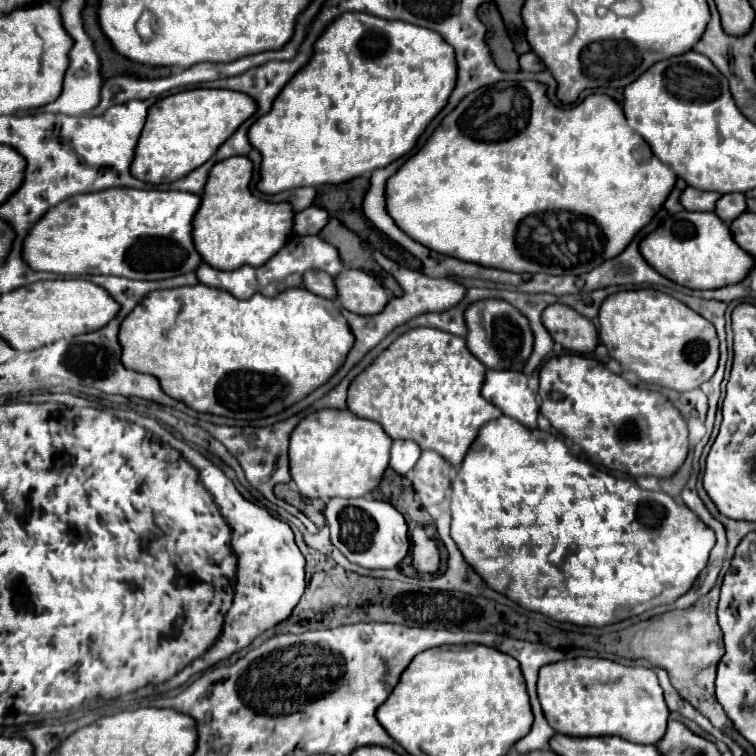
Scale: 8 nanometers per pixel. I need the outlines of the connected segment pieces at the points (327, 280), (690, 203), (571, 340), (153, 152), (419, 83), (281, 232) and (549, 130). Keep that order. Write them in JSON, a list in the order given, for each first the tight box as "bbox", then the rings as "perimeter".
[{"bbox":[304,272,336,300],"perimeter":[[[306,272],[304,274],[304,288],[312,290],[314,294],[322,298],[336,300],[336,284],[334,278],[328,276],[326,272]]]},{"bbox":[680,188,720,212],"perimeter":[[[686,188],[680,196],[680,202],[686,210],[714,212],[716,200],[720,200],[720,192],[704,192],[704,190],[698,190],[698,188]]]},{"bbox":[542,304,598,354],"perimeter":[[[552,304],[542,312],[542,324],[552,340],[574,354],[592,354],[598,346],[594,324],[564,304]]]},{"bbox":[132,88,256,184],"perimeter":[[[196,88],[172,94],[158,100],[146,118],[146,126],[136,146],[132,176],[148,184],[170,184],[182,180],[204,162],[256,112],[256,102],[250,96],[234,90]]]},{"bbox":[248,12,458,194],"perimeter":[[[364,12],[342,14],[336,22],[332,22],[332,26],[328,26],[324,30],[322,38],[316,40],[312,60],[278,94],[278,98],[274,100],[272,112],[258,118],[248,132],[250,144],[262,154],[262,168],[260,168],[262,180],[258,182],[258,190],[264,194],[278,194],[278,192],[300,188],[300,186],[316,188],[316,186],[324,186],[324,184],[342,184],[342,182],[348,182],[358,176],[368,176],[376,168],[384,168],[384,166],[392,164],[394,160],[402,158],[416,146],[418,138],[426,132],[428,124],[438,116],[438,112],[444,108],[444,104],[448,104],[448,96],[452,94],[452,88],[456,88],[456,76],[458,76],[458,68],[456,68],[454,48],[450,44],[446,44],[440,34],[436,34],[428,28],[416,26],[416,24],[408,24],[402,20],[384,20],[384,18],[378,18],[372,14],[364,14]]]},{"bbox":[194,156,294,270],"perimeter":[[[232,156],[226,158],[218,164],[214,164],[214,168],[208,174],[208,182],[204,186],[204,194],[202,194],[202,204],[200,210],[194,216],[194,244],[198,248],[198,252],[202,254],[204,262],[212,264],[218,270],[236,270],[244,264],[250,266],[260,266],[266,264],[266,260],[270,260],[276,252],[280,252],[280,248],[284,248],[288,236],[292,234],[292,226],[294,226],[294,208],[286,202],[282,204],[272,204],[272,202],[264,202],[260,198],[256,198],[254,194],[250,194],[250,174],[252,174],[252,162],[246,156]]]},{"bbox":[386,82,676,276],"perimeter":[[[498,82],[488,88],[480,88],[468,94],[454,112],[450,112],[436,132],[428,138],[424,148],[414,154],[402,168],[396,172],[386,186],[386,208],[388,214],[394,218],[400,230],[404,230],[410,238],[424,244],[430,250],[440,254],[476,262],[480,266],[508,270],[508,272],[528,272],[528,274],[574,274],[582,276],[588,270],[598,268],[602,262],[616,258],[624,248],[634,240],[634,236],[654,218],[654,214],[662,208],[666,198],[670,196],[676,184],[676,174],[654,156],[650,146],[644,138],[626,124],[626,116],[622,106],[606,96],[606,94],[592,94],[584,102],[574,108],[558,108],[546,96],[546,86],[540,82]]]}]

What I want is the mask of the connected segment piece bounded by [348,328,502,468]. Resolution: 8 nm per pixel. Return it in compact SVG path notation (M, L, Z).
M436 328L408 330L396 338L348 388L348 410L360 418L378 422L392 440L412 440L422 450L434 450L454 468L464 460L470 444L480 428L500 418L500 410L482 398L480 388L486 376L486 366L478 362L466 348L464 338L440 332Z

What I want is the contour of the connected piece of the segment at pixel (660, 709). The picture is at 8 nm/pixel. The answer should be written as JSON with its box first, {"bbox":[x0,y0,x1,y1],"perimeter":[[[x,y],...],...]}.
{"bbox":[538,658,670,745],"perimeter":[[[574,658],[546,664],[538,676],[538,698],[548,724],[564,736],[620,736],[634,744],[655,745],[668,728],[670,712],[658,678],[648,668],[622,666],[602,658]]]}

